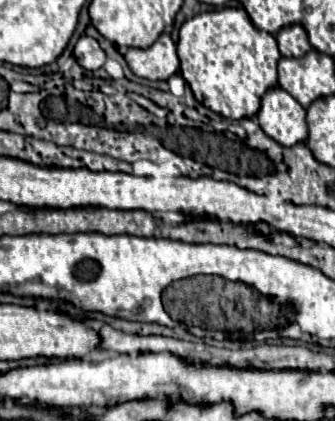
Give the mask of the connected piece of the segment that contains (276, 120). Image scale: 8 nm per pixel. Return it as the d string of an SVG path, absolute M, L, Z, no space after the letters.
M272 87L264 93L258 121L262 131L284 147L292 147L308 137L306 109L282 87Z

